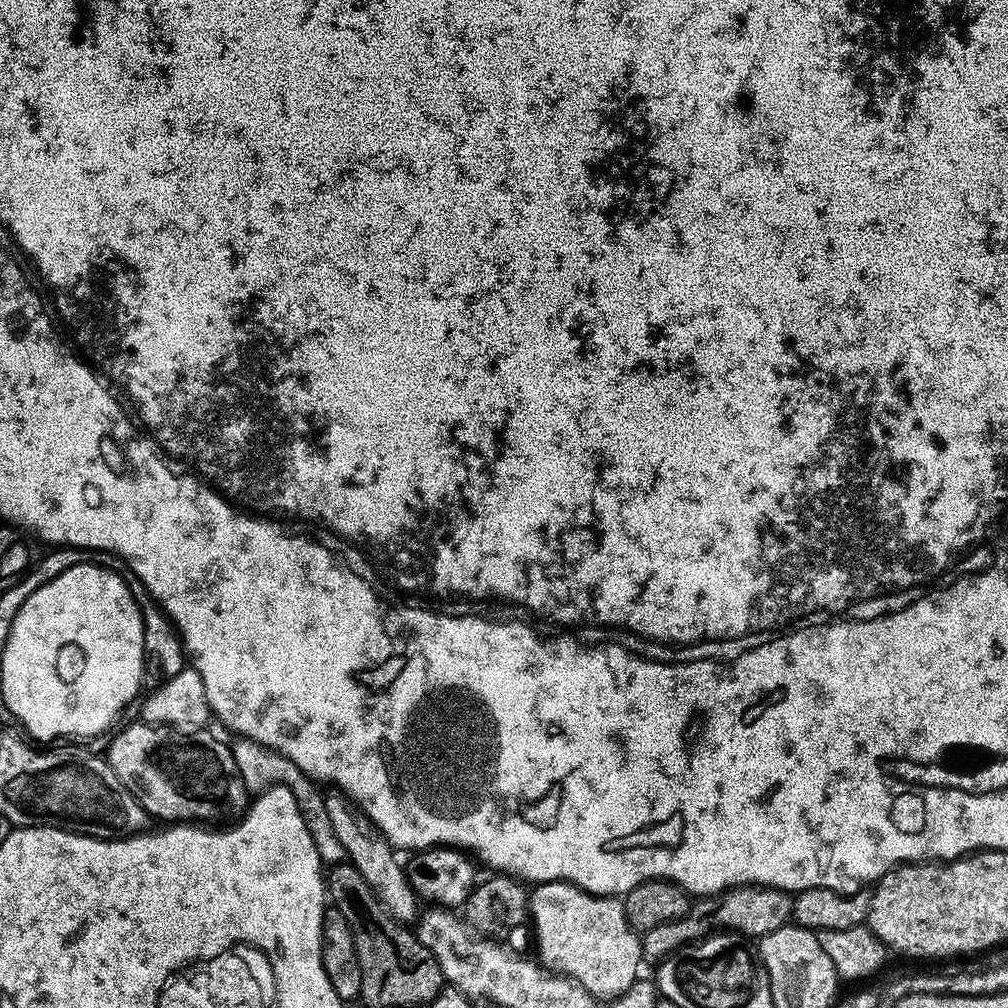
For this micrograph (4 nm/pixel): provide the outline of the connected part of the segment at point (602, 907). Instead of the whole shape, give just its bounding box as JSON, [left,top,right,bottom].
[530,880,642,998]

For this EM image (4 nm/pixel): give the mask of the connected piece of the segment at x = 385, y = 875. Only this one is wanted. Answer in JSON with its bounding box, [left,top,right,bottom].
[324,792,418,922]

